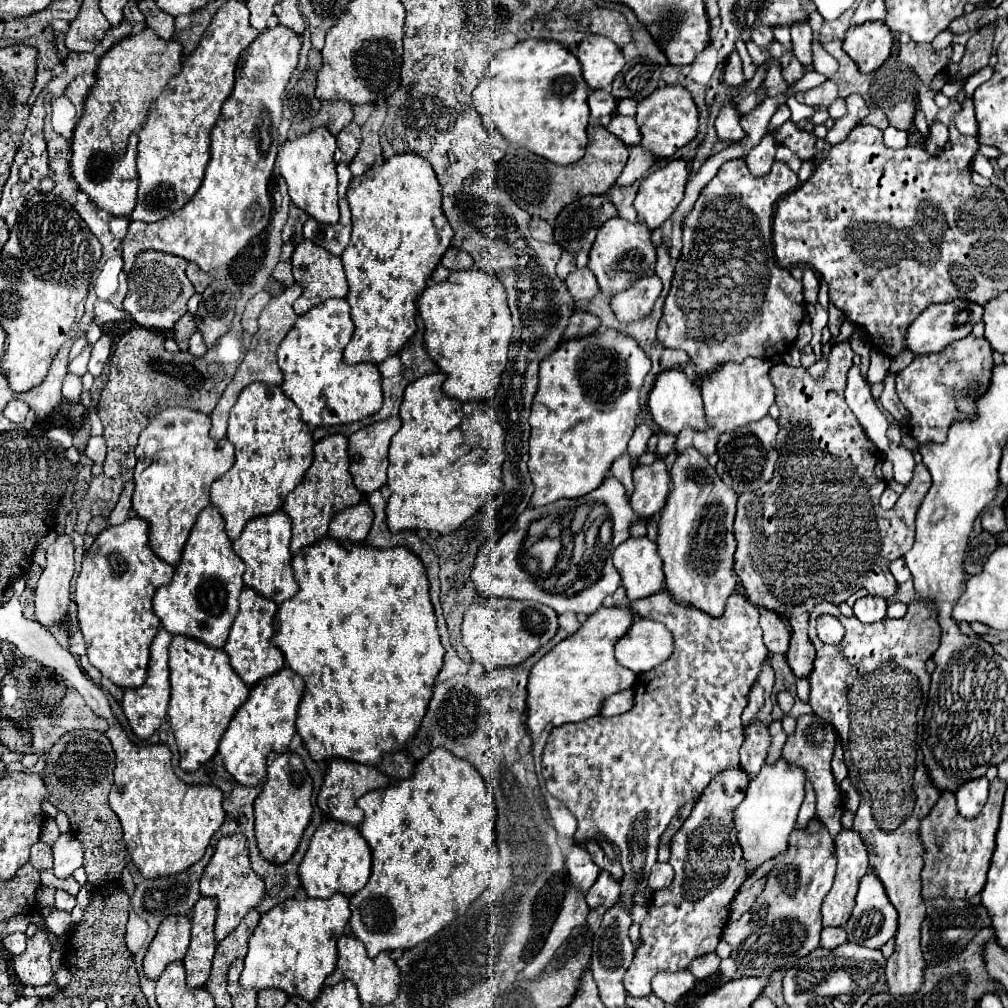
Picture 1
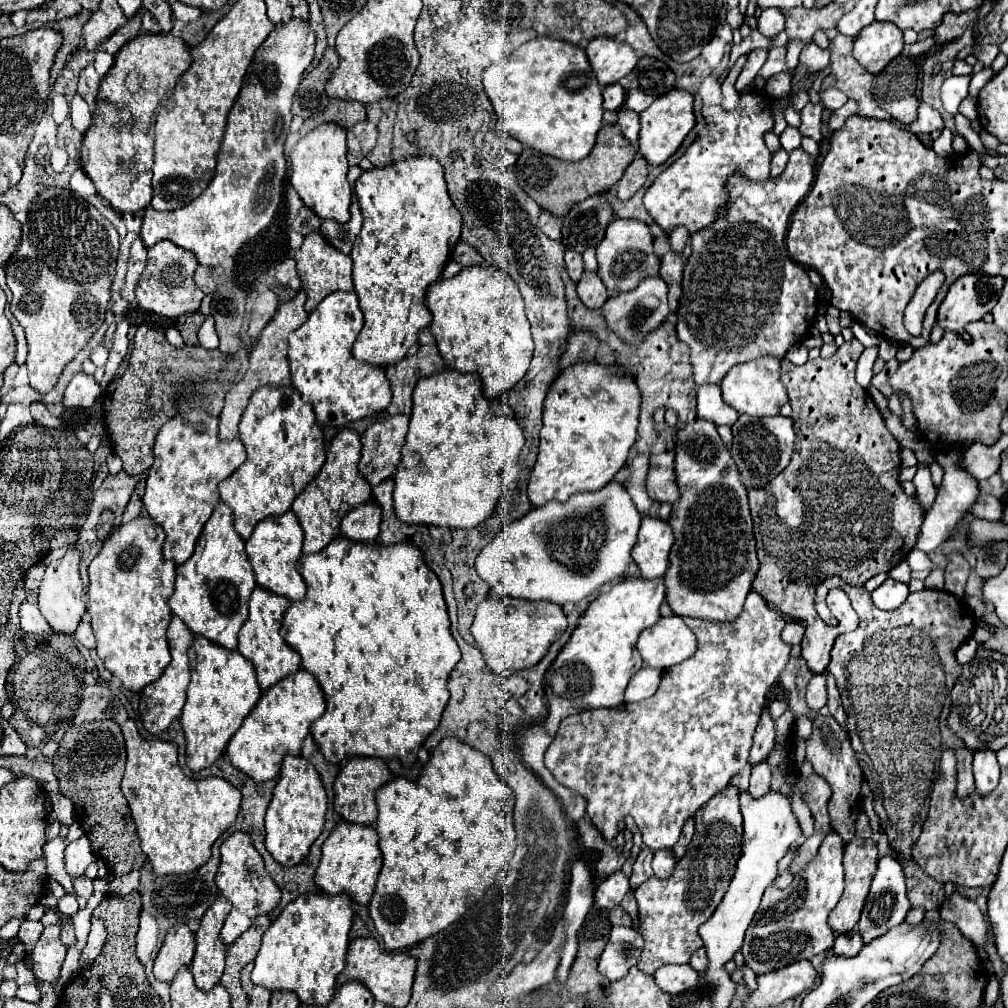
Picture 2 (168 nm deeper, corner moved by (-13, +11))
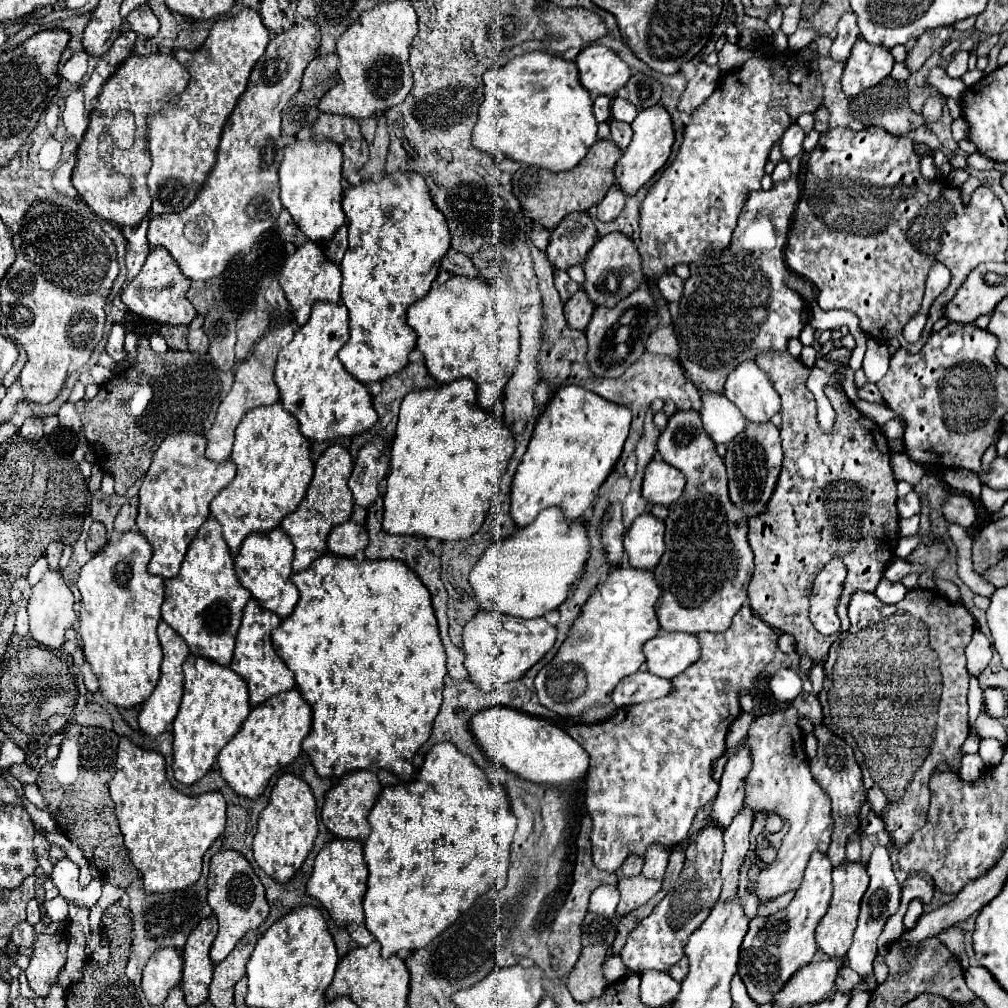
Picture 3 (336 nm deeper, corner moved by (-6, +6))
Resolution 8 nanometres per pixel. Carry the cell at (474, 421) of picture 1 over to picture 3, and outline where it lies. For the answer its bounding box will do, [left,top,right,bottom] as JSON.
[382,379,514,541]

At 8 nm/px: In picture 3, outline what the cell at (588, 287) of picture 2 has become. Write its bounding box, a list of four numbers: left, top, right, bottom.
[564,289,594,329]

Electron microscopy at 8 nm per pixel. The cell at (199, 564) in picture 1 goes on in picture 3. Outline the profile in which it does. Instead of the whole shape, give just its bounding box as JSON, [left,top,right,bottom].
[162,517,250,665]

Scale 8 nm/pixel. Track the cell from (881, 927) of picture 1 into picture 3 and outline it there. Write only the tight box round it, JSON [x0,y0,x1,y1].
[846,847,900,985]

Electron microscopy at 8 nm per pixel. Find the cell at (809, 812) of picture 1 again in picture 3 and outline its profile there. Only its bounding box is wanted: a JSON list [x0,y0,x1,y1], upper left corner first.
[744,707,834,901]

